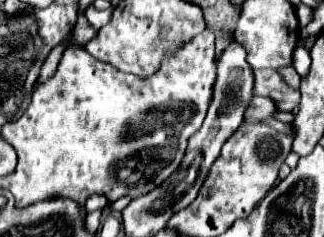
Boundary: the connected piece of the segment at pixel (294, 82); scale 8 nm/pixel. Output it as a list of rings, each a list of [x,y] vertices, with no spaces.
[[[293,65],[279,69],[278,72],[282,75],[282,77],[284,77],[284,81],[286,81],[286,84],[289,87],[299,90],[301,78],[294,69]]]

